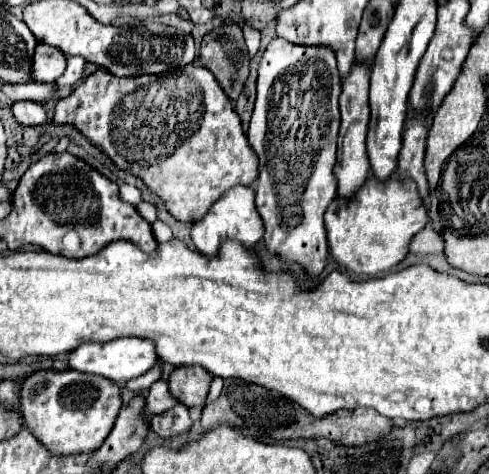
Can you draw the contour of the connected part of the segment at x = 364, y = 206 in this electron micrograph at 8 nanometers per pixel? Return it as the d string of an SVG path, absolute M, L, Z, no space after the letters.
M369 173L363 187L355 191L355 197L349 197L347 201L339 201L335 197L325 213L331 255L347 273L355 275L375 275L401 263L409 253L411 239L427 223L427 207L415 181L401 181L397 173L393 173L387 181L377 181Z

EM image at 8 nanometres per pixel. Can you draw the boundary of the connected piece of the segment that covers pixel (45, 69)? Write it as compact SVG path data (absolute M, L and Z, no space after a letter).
M37 43L33 63L31 63L31 79L39 83L55 83L65 69L65 55L59 49L51 49L43 43Z

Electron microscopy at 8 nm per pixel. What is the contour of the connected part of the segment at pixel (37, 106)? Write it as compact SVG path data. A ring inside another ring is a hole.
M15 101L11 105L11 113L21 125L27 127L37 127L45 123L45 109L41 103L35 101Z

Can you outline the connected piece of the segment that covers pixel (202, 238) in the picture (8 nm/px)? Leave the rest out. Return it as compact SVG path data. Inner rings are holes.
M237 185L233 189L229 189L209 211L207 215L193 223L193 229L191 229L191 239L195 243L195 247L201 251L201 253L207 253L207 255L215 255L219 251L219 245L227 239L237 239L241 241L245 247L253 247L261 241L265 233L265 227L263 227L263 219L261 215L257 213L257 207L255 207L255 191L253 187L245 187L245 185Z

